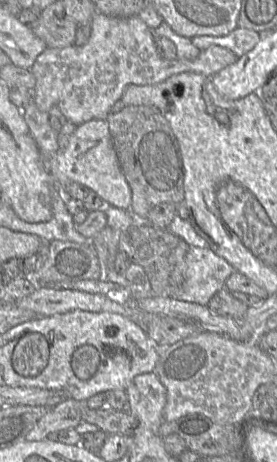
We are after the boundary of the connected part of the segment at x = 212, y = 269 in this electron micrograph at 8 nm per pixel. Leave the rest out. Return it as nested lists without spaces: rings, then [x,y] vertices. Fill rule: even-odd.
[[[189,245],[186,264],[187,268],[183,283],[179,288],[173,288],[173,295],[169,297],[200,305],[207,305],[210,299],[225,287],[227,278],[235,271],[227,260],[213,252],[210,247],[200,248]]]

